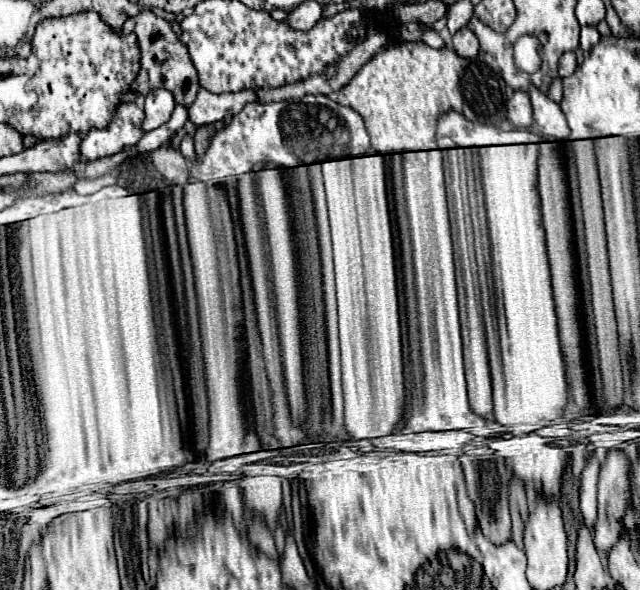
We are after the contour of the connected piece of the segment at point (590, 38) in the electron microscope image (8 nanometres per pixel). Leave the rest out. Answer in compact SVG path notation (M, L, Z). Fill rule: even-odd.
M582 26L582 30L580 30L580 48L582 50L594 48L598 44L598 40L600 40L600 34L594 26Z

